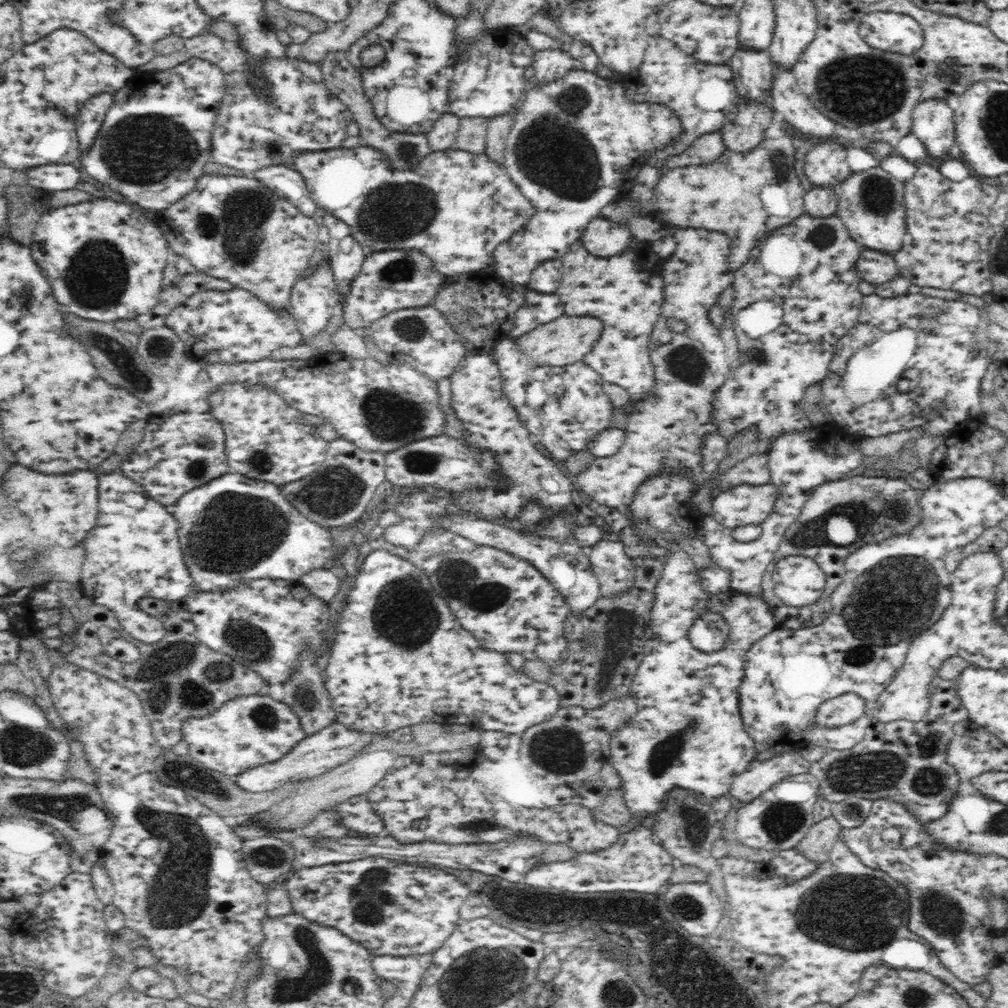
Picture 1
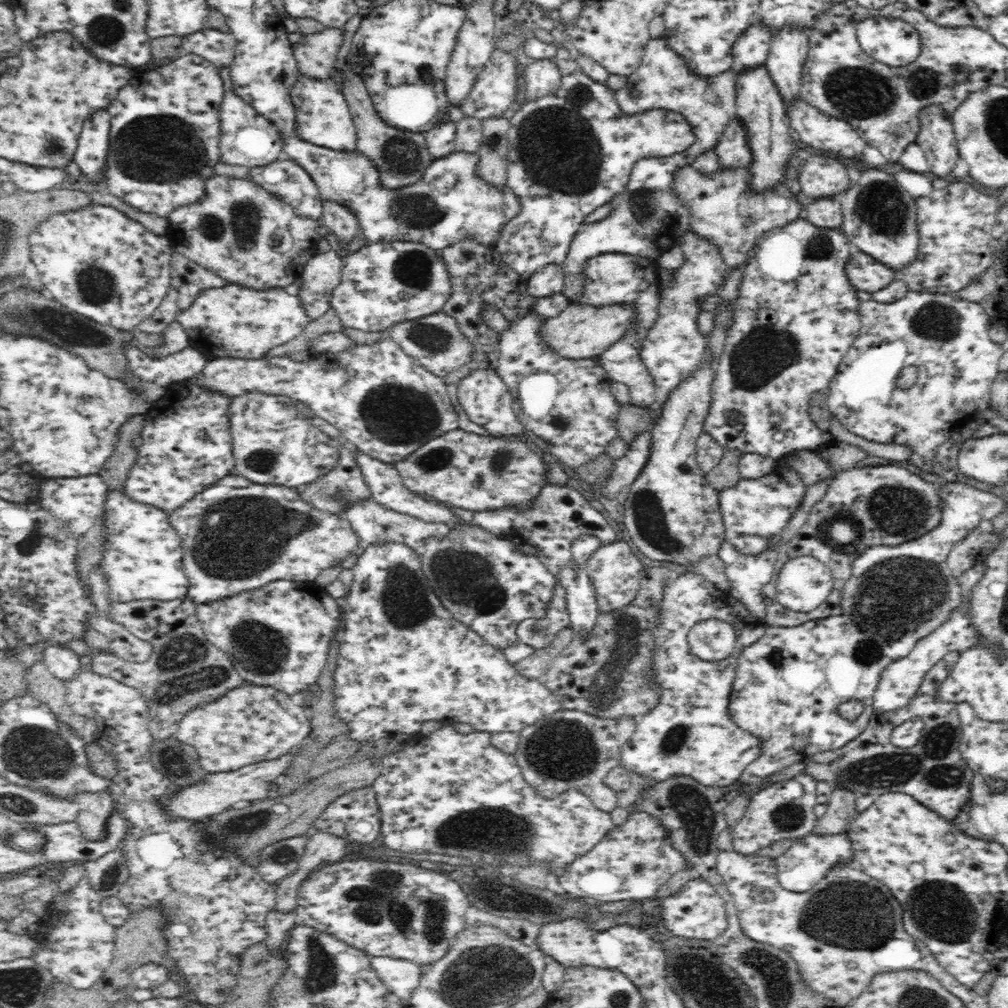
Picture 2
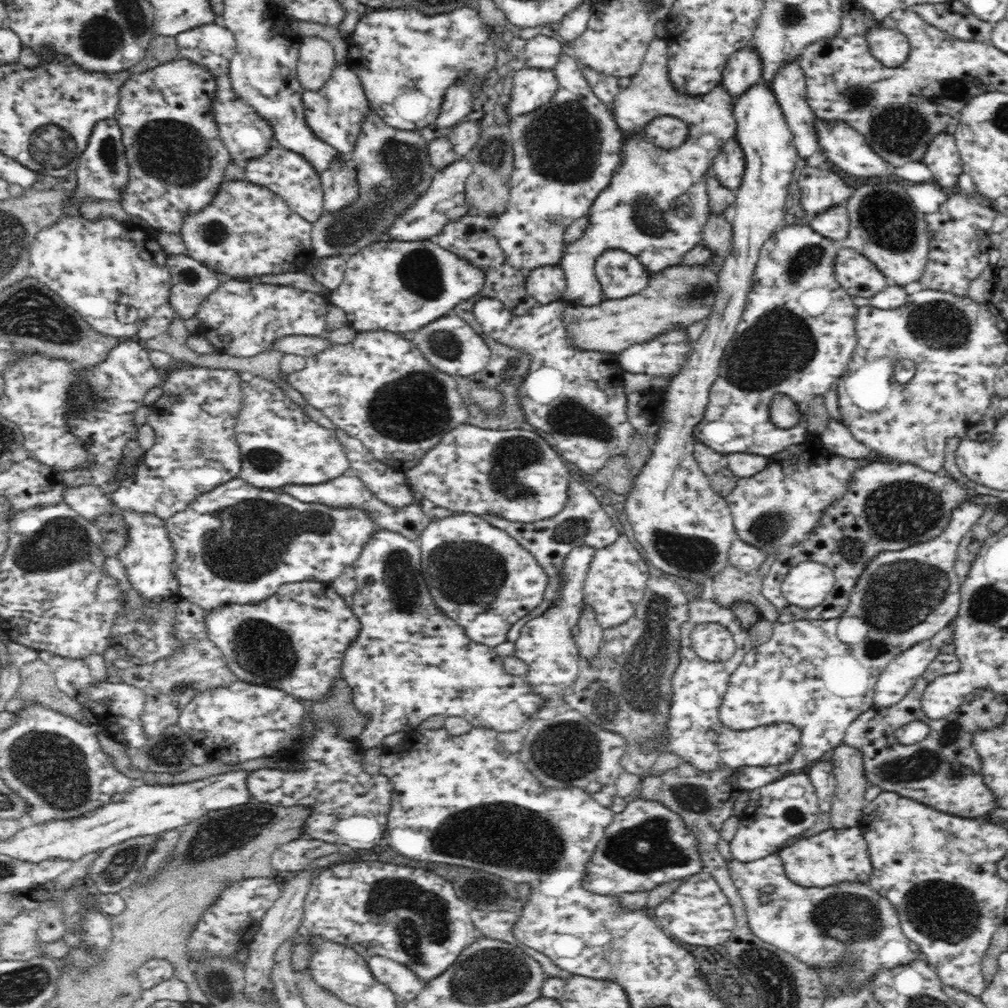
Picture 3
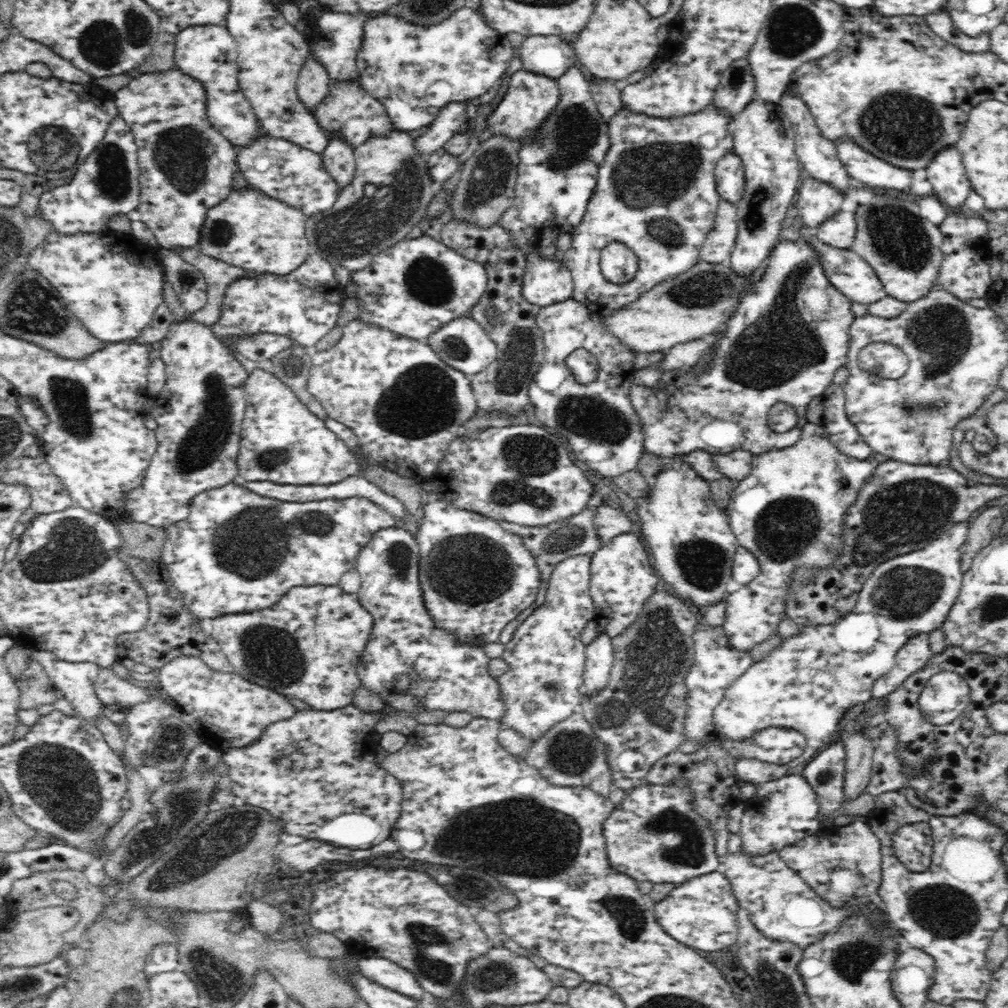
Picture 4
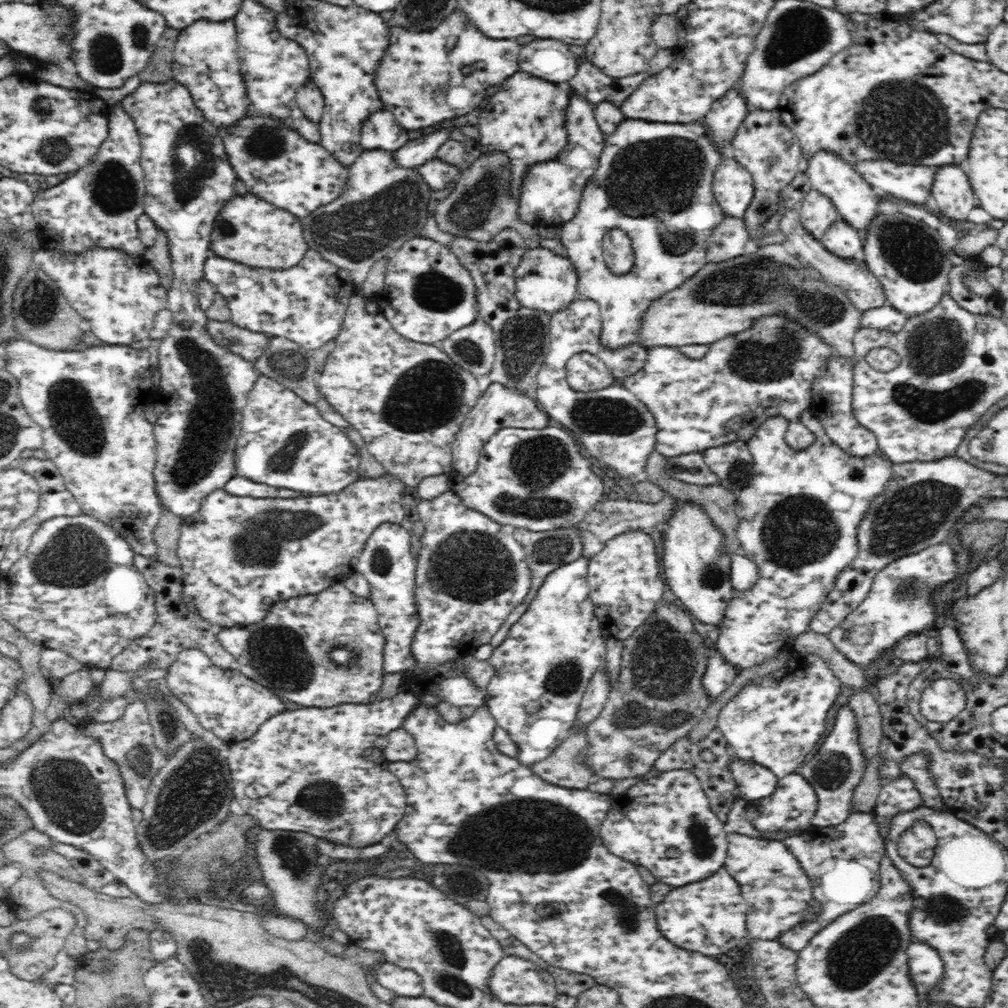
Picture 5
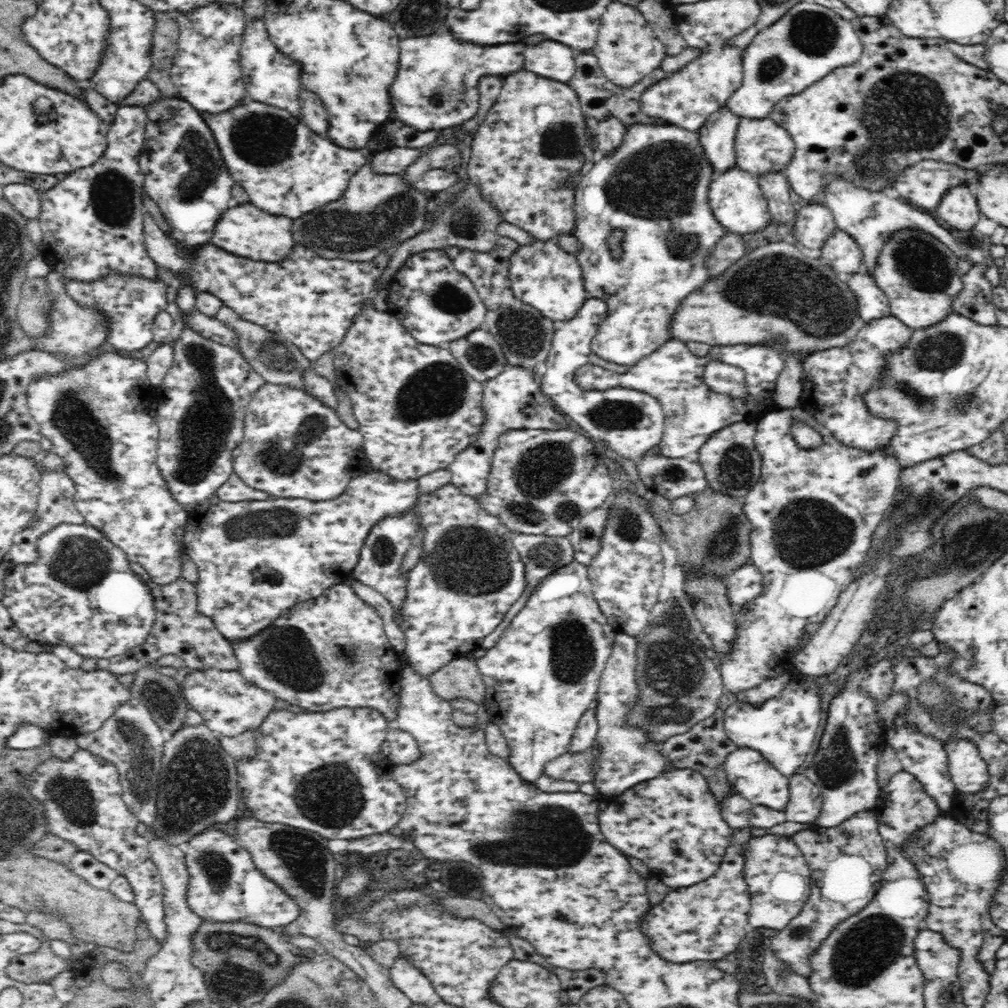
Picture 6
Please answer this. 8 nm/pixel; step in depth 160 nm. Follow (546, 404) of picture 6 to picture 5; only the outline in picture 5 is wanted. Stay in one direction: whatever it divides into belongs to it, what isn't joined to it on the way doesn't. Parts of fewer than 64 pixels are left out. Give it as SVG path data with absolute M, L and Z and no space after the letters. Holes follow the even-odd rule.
M491 384L479 399L466 420L460 424L460 430L456 432L451 446L452 470L456 470L456 473L460 473L462 477L472 475L475 472L484 442L496 434L500 428L546 428L546 426L550 426L551 419L534 400L531 393L518 393L502 384Z

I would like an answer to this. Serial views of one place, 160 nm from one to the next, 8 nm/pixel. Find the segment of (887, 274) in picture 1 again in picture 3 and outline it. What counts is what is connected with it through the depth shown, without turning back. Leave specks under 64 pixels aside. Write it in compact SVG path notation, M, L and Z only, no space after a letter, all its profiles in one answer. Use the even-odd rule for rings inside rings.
M841 248L837 251L835 277L854 298L870 298L889 283L880 269L857 250Z

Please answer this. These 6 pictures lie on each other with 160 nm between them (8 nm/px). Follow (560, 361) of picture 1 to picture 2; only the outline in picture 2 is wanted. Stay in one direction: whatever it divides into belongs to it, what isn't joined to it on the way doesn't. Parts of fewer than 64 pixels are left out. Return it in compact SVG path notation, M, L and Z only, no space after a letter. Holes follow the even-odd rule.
M568 304L560 314L546 318L540 326L540 337L547 344L547 348L560 358L567 360L582 360L596 358L604 350L622 339L630 322L634 318L632 305L614 305L595 307L592 305Z

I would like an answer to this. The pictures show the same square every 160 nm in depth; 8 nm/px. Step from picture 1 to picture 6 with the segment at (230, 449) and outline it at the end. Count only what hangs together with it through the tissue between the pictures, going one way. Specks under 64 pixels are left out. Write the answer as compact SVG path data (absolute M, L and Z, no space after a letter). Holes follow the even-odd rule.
M265 383L252 394L247 406L244 438L236 448L233 470L261 496L305 498L314 502L332 500L346 491L354 478L365 473L366 458L362 444L362 435L357 429L348 428L348 425L340 421L335 410L327 408L306 390Z

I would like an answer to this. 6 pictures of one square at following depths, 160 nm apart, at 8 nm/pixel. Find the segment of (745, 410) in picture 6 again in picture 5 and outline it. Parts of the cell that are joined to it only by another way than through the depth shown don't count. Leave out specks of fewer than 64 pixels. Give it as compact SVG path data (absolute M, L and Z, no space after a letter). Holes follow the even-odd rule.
M772 314L754 320L750 328L709 345L709 352L697 361L687 358L677 348L652 348L641 370L624 380L627 388L638 401L648 408L656 421L656 448L666 458L683 454L703 453L707 448L728 444L732 440L747 440L756 428L769 417L782 415L790 422L785 434L786 444L804 450L814 444L814 434L801 422L802 414L811 408L812 387L828 370L828 360L835 350L822 341L822 337L802 328L788 316ZM579 353L566 363L569 386L578 392L590 392L611 386L615 380L605 363L589 353Z

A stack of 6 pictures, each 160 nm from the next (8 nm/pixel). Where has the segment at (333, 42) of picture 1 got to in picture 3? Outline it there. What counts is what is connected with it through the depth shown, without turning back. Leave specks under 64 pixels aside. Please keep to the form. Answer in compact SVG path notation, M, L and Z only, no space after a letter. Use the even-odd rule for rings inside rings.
M317 36L300 38L297 75L302 88L318 90L326 84L338 62L334 59L334 47Z

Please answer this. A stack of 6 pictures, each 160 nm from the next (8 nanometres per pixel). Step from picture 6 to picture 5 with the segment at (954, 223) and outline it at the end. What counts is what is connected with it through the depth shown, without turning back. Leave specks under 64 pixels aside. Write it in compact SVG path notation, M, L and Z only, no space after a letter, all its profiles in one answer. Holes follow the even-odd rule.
M942 164L934 172L930 188L936 204L946 218L966 220L970 210L980 202L976 199L969 178L959 164Z

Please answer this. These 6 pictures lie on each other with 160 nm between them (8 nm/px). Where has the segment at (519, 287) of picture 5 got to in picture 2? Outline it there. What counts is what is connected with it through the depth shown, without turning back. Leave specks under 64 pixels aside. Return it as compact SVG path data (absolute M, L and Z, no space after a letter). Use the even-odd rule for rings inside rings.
M548 264L525 277L527 291L535 298L562 294L565 285L563 265Z

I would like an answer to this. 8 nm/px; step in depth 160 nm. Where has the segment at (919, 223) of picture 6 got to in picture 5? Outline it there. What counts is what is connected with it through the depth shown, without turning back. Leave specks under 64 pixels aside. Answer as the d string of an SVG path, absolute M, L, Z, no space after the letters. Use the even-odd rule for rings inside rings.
M816 152L806 159L806 163L803 163L803 171L809 178L811 188L832 200L841 218L848 221L864 236L870 221L880 211L878 200L876 200L876 194L880 194L880 192L874 192L868 182L862 178L862 175L835 152Z

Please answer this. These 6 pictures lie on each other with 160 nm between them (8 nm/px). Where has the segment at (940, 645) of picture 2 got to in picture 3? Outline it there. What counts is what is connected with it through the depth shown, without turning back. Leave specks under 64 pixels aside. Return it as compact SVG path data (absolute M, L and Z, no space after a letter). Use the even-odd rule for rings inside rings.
M952 623L945 625L940 631L928 640L912 645L912 648L901 652L895 656L884 670L879 674L876 686L874 688L874 707L894 706L910 692L910 689L916 684L916 679L927 671L930 663L940 654L944 645L953 644Z

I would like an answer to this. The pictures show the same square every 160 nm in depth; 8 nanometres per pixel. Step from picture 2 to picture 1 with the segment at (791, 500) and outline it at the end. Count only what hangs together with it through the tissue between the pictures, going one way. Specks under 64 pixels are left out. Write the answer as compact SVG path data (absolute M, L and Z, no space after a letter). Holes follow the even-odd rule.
M764 484L764 486L736 486L728 491L722 491L720 494L712 498L711 517L720 524L728 527L730 530L736 526L744 526L744 524L758 524L772 512L774 502L778 498L778 489L772 484Z

